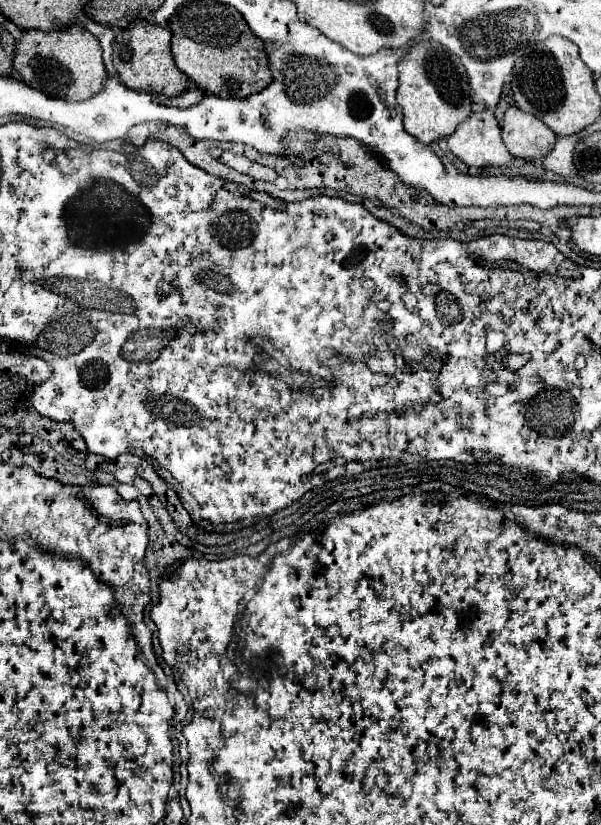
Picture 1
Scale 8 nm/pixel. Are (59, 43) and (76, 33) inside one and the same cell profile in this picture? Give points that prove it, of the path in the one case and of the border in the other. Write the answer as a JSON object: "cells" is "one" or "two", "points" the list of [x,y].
{"cells":"one","points":[[69,44]]}

